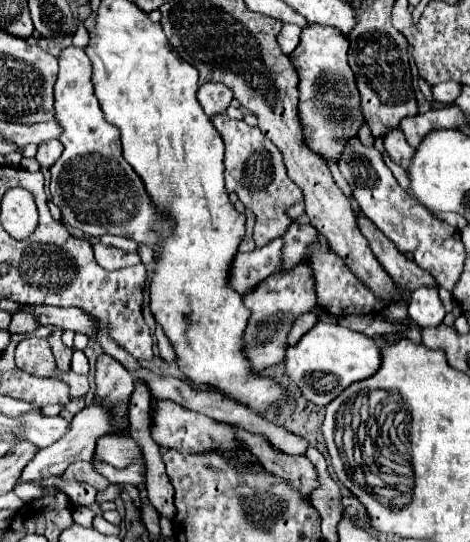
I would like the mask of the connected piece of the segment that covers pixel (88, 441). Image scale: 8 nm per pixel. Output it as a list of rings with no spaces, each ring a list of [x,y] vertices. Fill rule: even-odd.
[[[89,405],[85,407],[83,411],[79,411],[73,419],[71,419],[71,427],[69,431],[53,445],[41,449],[23,469],[21,477],[17,483],[31,483],[31,481],[41,481],[41,479],[47,479],[47,477],[57,477],[61,475],[71,463],[83,459],[83,461],[91,461],[93,459],[93,447],[97,443],[97,439],[101,435],[107,435],[109,431],[113,431],[111,427],[111,411],[101,407],[101,405]]]

